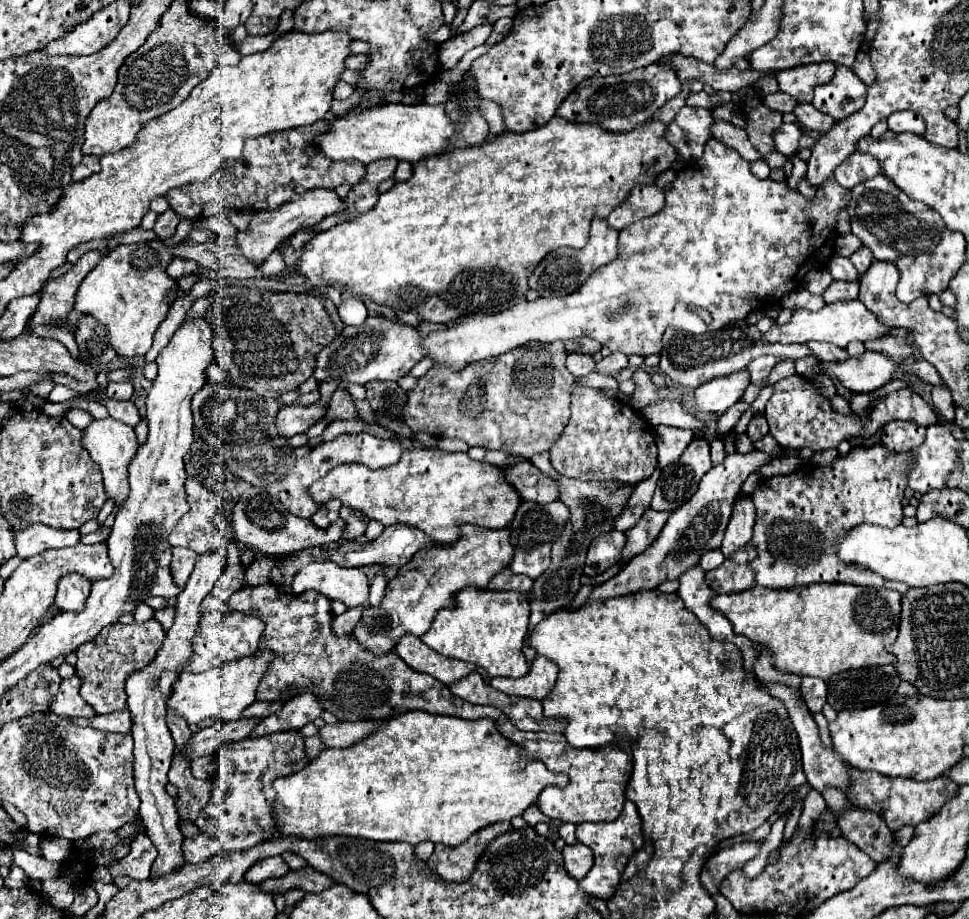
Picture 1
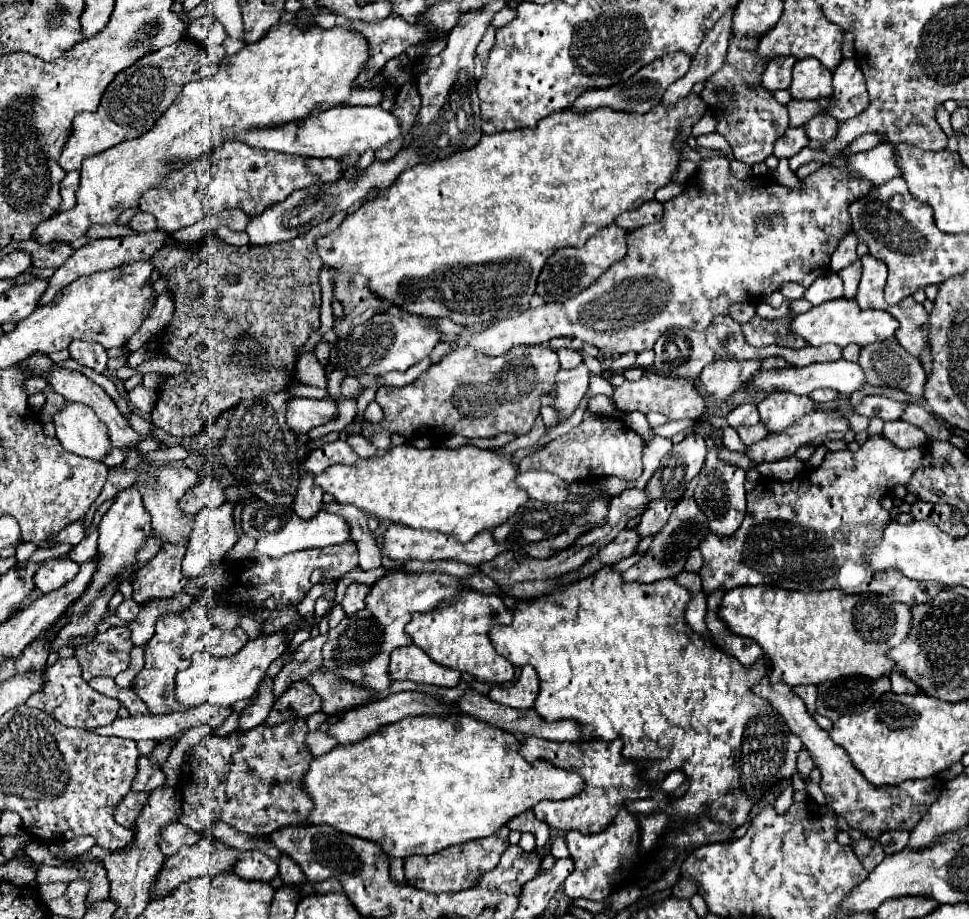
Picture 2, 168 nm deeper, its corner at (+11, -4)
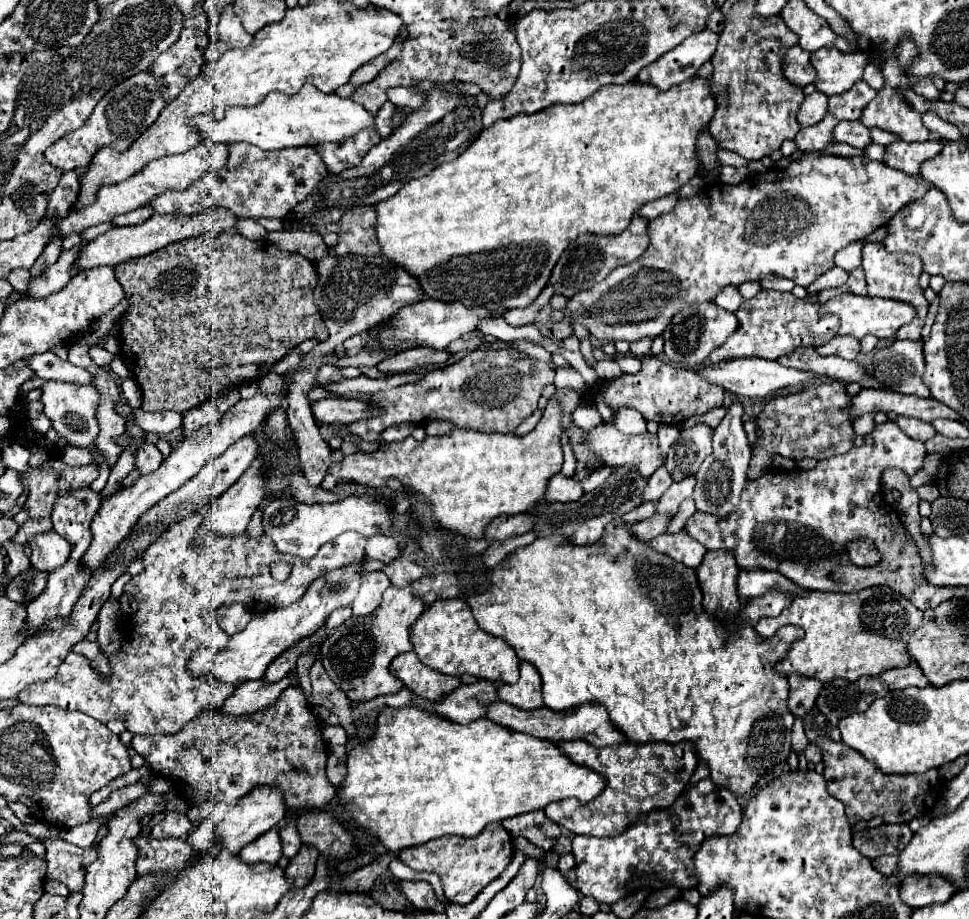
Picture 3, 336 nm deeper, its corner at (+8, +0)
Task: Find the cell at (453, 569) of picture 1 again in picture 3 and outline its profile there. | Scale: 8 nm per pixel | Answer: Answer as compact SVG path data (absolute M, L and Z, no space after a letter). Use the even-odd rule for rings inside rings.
M390 584L384 590L382 604L370 614L370 620L346 620L324 638L320 660L330 680L344 690L352 702L372 700L380 694L394 694L404 688L404 684L388 672L388 666L394 656L412 650L412 642L408 642L408 626L414 624L422 612L424 602L420 596L414 596L412 584L406 584L404 588Z

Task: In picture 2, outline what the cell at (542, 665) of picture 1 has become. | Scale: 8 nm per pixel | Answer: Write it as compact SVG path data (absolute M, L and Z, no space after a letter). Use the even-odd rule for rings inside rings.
M523 666L519 680L511 688L493 686L489 692L489 698L503 706L527 710L527 708L533 708L537 694L539 694L537 672L533 670L533 666Z

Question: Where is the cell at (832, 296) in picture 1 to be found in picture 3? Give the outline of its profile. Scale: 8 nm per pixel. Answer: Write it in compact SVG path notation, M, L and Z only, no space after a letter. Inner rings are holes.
M836 266L832 270L828 270L826 274L822 274L820 278L816 278L806 290L808 290L808 294L818 294L818 292L828 290L828 288L838 288L846 282L846 278L848 278L848 272Z

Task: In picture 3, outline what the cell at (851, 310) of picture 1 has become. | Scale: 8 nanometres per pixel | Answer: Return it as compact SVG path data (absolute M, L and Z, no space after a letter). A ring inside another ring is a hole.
M840 294L826 304L822 304L824 314L836 314L840 318L840 330L838 336L854 336L854 338L864 338L866 334L872 334L876 338L894 338L900 326L912 322L916 316L916 310L910 304L898 302L898 300L888 300L888 298L870 298L870 296L854 296L854 294Z

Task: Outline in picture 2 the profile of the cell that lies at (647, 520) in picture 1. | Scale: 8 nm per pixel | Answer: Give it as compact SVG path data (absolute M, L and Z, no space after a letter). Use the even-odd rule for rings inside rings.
M659 498L659 500L651 500L651 506L647 506L647 510L641 516L641 522L637 526L637 532L641 534L641 538L657 534L669 520L673 512L673 502L667 498Z

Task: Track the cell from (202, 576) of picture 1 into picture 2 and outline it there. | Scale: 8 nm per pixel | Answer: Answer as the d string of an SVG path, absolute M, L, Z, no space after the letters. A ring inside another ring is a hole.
M225 502L219 508L203 508L195 516L195 530L183 558L183 574L199 576L213 560L221 560L237 542L239 534L233 522L233 504Z

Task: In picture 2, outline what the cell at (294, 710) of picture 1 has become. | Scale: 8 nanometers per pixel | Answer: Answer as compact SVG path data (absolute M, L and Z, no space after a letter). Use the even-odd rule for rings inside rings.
M299 680L299 682L293 682L291 688L275 700L273 710L267 716L267 724L275 726L293 716L307 718L313 712L319 712L321 706L323 706L323 702L321 702L319 694L315 694L313 686L307 680Z

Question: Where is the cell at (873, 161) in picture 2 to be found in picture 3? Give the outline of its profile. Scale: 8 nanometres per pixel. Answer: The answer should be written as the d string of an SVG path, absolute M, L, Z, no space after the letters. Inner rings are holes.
M896 140L886 146L882 162L890 168L916 176L920 172L920 164L924 162L924 158L932 158L934 154L938 154L938 150L942 150L942 142L938 140L930 140L930 142Z

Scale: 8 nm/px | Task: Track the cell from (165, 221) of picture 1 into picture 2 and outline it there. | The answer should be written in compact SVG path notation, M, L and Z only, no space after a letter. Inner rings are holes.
M137 212L137 214L129 220L127 226L129 226L131 230L135 230L135 232L151 232L151 230L157 228L155 218L153 218L151 214L145 214L145 212Z

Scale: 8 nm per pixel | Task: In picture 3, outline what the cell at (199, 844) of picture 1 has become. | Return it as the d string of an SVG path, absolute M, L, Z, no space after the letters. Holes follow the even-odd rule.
M168 812L166 818L152 828L152 838L182 838L192 832L192 822L178 812Z

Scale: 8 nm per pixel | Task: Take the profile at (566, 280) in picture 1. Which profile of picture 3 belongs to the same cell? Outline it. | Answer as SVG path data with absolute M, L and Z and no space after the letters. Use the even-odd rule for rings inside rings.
M634 216L630 226L618 234L618 236L594 236L594 234L582 234L576 242L572 242L564 254L560 256L560 260L556 262L552 276L550 276L550 286L554 288L556 294L562 294L566 298L572 298L574 294L592 288L594 284L602 282L616 266L628 264L634 258L642 256L642 252L646 250L648 244L648 236L646 236L646 220Z

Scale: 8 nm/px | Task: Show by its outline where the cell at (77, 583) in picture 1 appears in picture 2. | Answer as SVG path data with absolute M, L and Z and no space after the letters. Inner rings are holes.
M47 558L35 572L33 582L43 594L49 594L51 590L57 590L69 580L73 580L77 572L79 572L77 562L67 562L63 558Z

